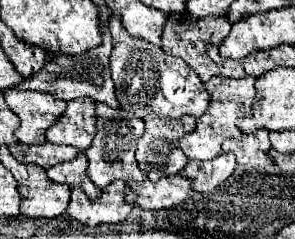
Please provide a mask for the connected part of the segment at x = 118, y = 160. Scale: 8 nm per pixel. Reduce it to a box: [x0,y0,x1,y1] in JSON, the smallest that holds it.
[84,104,146,188]

